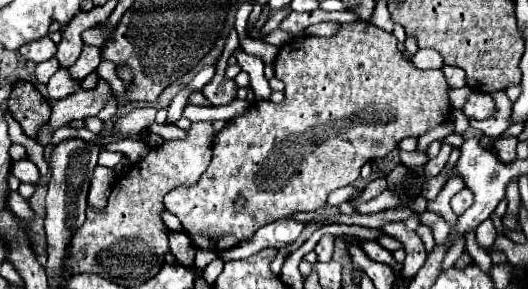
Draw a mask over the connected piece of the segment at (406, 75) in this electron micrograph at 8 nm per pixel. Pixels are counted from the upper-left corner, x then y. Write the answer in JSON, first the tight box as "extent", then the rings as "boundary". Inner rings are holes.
{"extent":[164,22,450,252],"boundary":[[[348,22],[348,24],[342,24],[340,30],[338,30],[338,34],[334,34],[334,36],[298,36],[298,38],[292,38],[290,42],[286,42],[278,50],[278,56],[274,60],[274,74],[276,74],[278,80],[282,80],[286,84],[286,90],[284,90],[286,98],[280,104],[274,104],[270,100],[266,100],[266,102],[254,102],[250,106],[250,110],[248,110],[246,116],[228,120],[226,126],[218,132],[218,140],[216,140],[214,148],[212,148],[214,150],[212,162],[210,162],[208,170],[202,174],[202,178],[196,184],[192,184],[192,186],[180,186],[180,188],[168,192],[166,198],[164,198],[166,210],[180,218],[180,222],[184,226],[184,232],[192,238],[192,242],[194,242],[196,248],[222,252],[222,250],[228,250],[228,248],[240,244],[240,242],[250,240],[252,234],[260,226],[270,224],[270,222],[274,222],[274,220],[278,220],[282,216],[292,216],[296,212],[324,208],[326,206],[326,196],[330,192],[334,192],[336,188],[354,184],[356,178],[358,178],[360,168],[366,162],[384,158],[386,154],[390,154],[398,146],[398,142],[402,138],[408,138],[408,136],[420,138],[424,132],[432,130],[434,126],[444,124],[446,122],[446,116],[450,114],[450,98],[448,98],[450,86],[446,84],[446,78],[444,78],[442,70],[420,70],[420,68],[412,66],[412,62],[406,60],[396,50],[396,38],[390,32],[380,30],[380,28],[372,26],[372,24],[364,24],[364,22]],[[236,196],[244,196],[248,200],[244,208],[236,208],[234,206],[234,198]]]}

